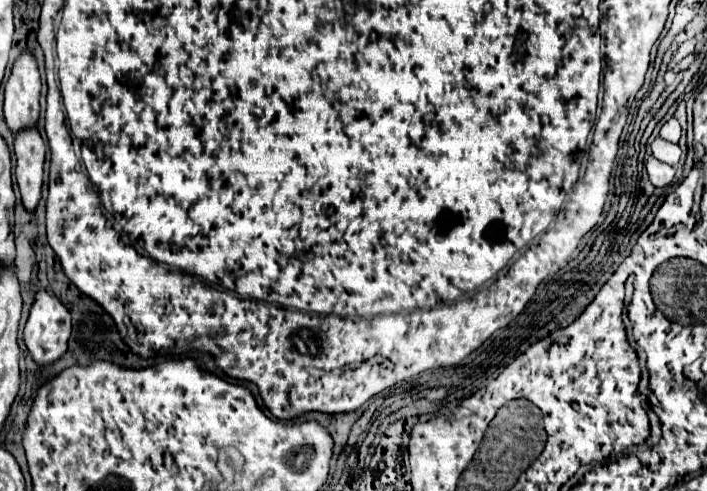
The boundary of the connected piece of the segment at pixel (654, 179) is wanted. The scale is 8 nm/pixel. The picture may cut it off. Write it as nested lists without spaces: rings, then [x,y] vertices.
[[[649,157],[649,161],[645,163],[645,169],[647,169],[649,179],[655,187],[667,187],[675,177],[675,169],[655,157]]]

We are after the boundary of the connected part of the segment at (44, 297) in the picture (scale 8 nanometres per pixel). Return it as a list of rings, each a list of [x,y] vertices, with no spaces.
[[[39,289],[23,329],[23,341],[31,357],[41,365],[53,363],[67,351],[69,335],[71,315],[67,307],[49,291]]]

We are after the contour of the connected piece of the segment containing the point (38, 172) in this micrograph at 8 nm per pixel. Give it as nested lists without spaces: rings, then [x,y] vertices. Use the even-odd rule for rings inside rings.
[[[23,127],[23,131],[15,133],[15,157],[15,175],[23,205],[25,209],[35,211],[41,197],[45,161],[45,143],[37,127]]]

